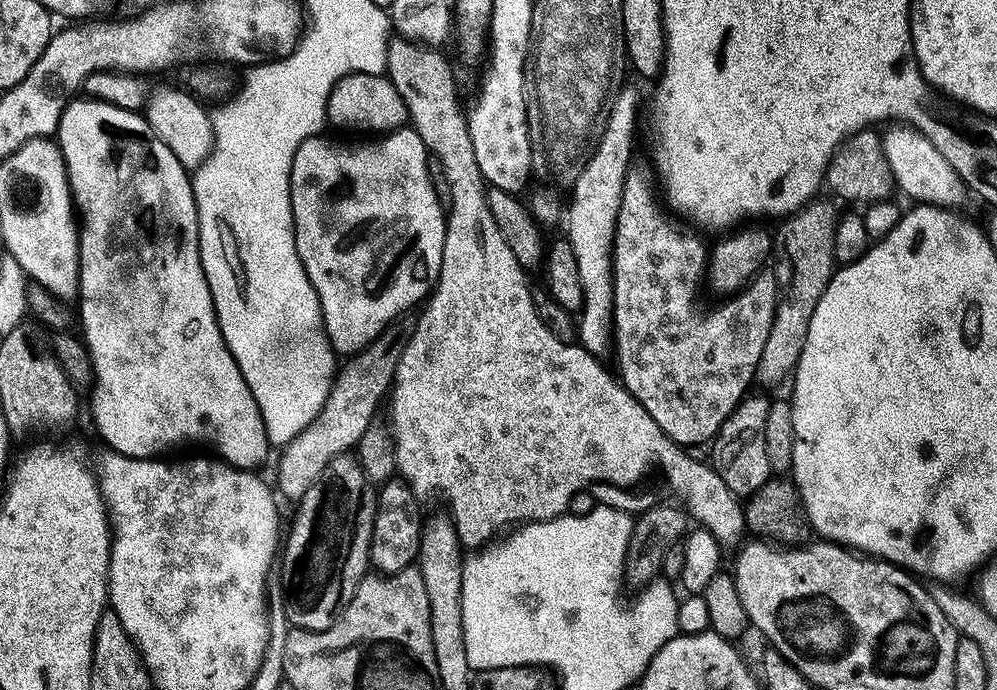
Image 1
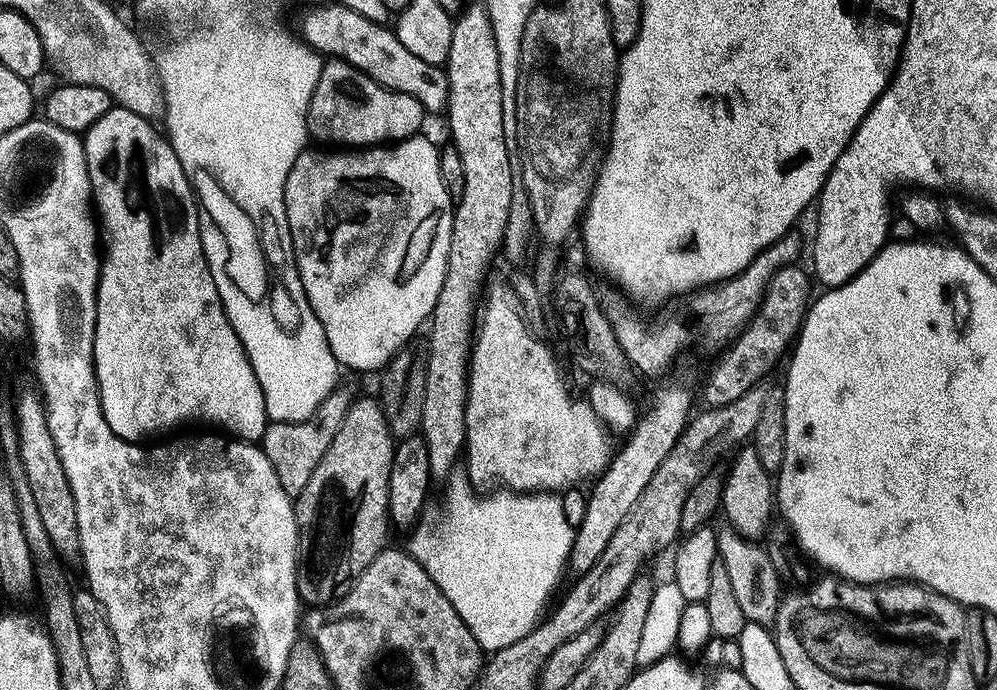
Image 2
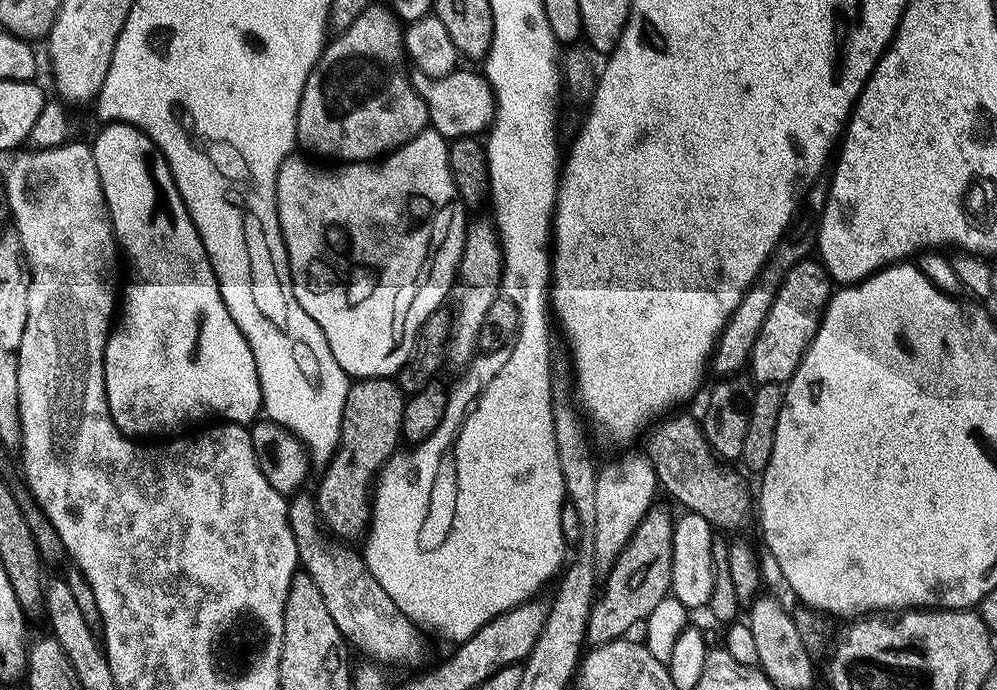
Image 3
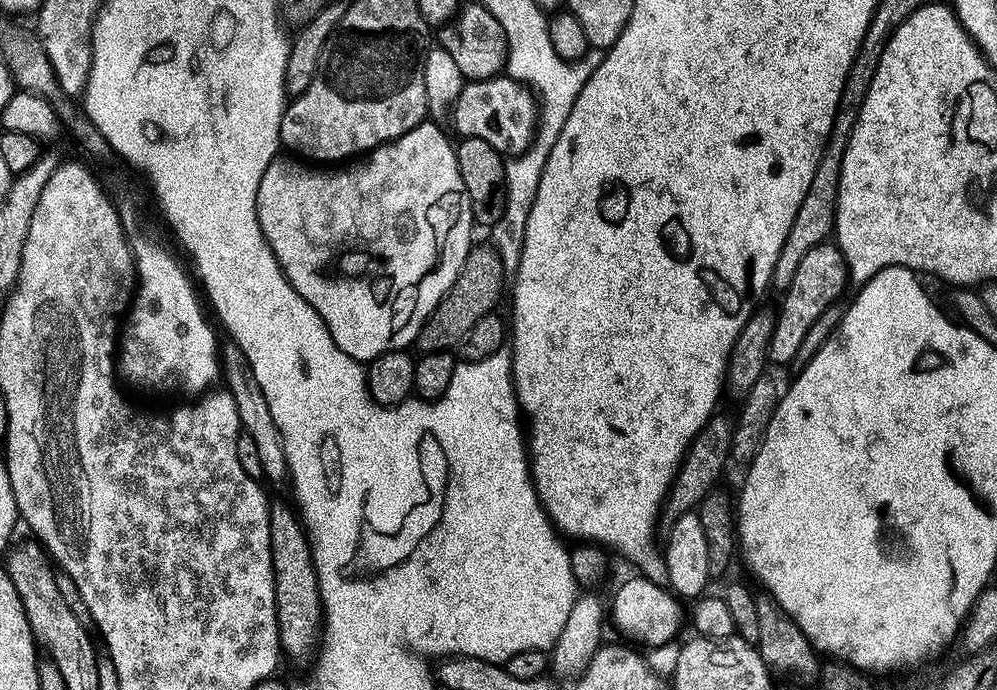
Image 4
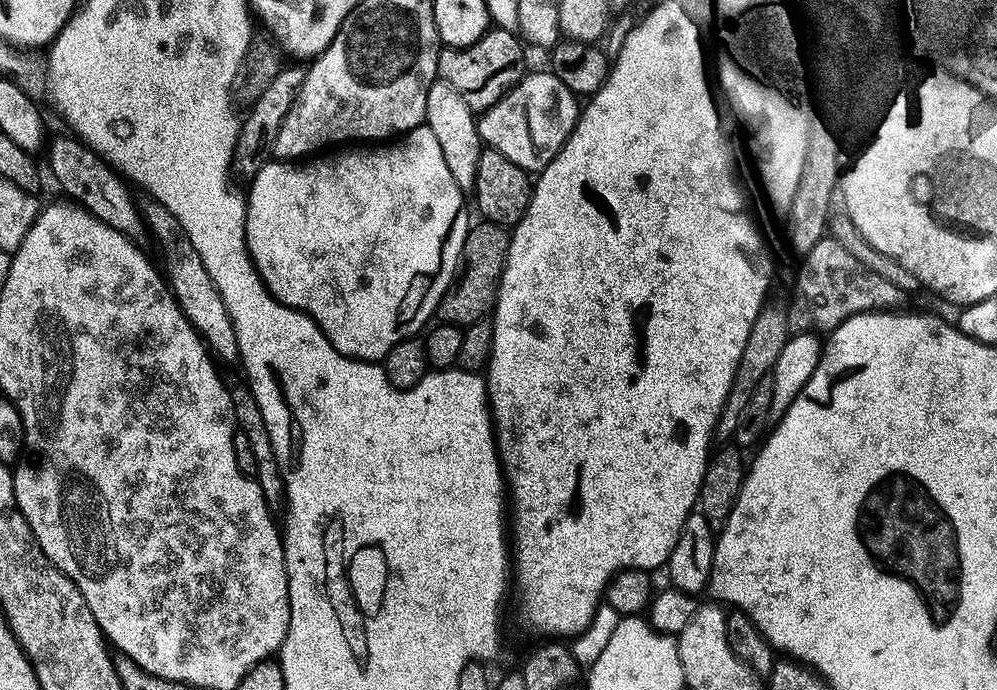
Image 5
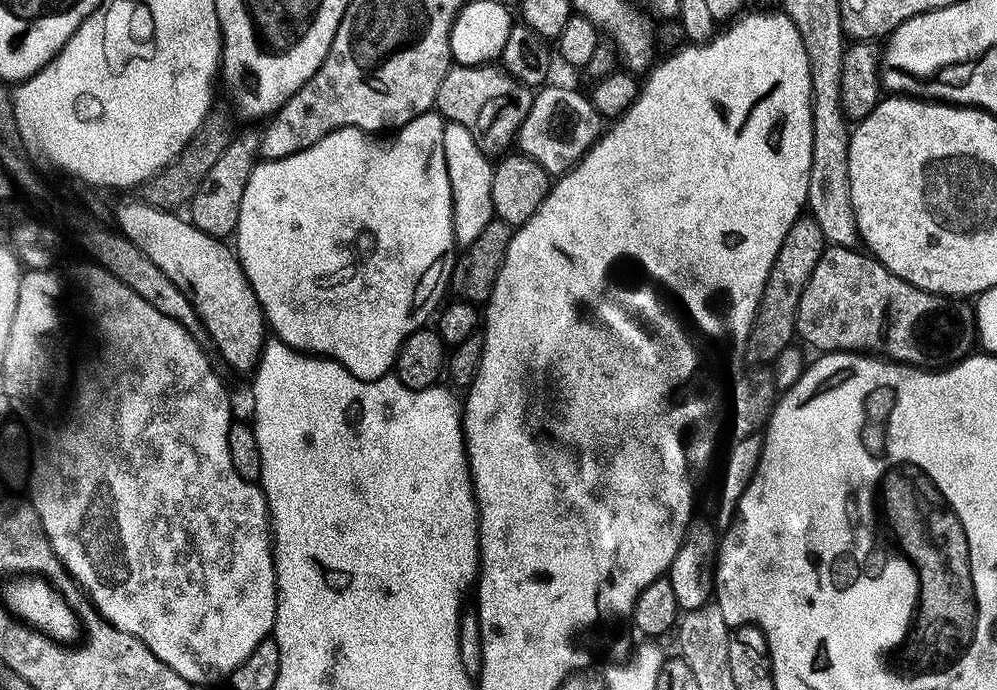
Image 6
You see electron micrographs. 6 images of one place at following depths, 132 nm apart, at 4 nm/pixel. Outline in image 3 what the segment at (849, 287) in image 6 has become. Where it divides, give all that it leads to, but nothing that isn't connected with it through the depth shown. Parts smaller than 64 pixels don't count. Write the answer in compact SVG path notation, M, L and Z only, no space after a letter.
M809 258L798 262L798 266L794 266L794 270L786 274L770 306L770 314L766 314L762 330L758 330L754 350L748 356L746 368L757 385L787 385L820 329L820 321L824 319L824 309L827 308L828 301L833 295L834 281L819 259Z

